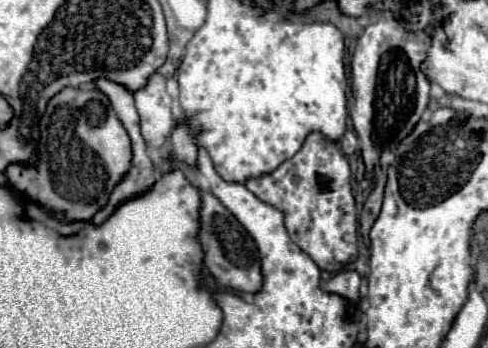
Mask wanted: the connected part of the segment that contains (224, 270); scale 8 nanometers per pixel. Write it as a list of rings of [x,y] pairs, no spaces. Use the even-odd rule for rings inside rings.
[[[203,192],[203,208],[201,208],[201,244],[205,250],[205,266],[213,274],[213,278],[231,290],[239,292],[259,292],[263,284],[261,274],[261,258],[253,238],[247,230],[233,220],[233,214],[209,192]],[[219,246],[219,250],[217,250]]]

